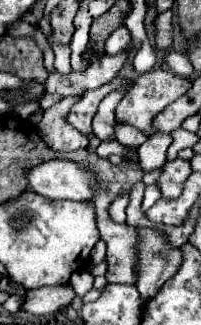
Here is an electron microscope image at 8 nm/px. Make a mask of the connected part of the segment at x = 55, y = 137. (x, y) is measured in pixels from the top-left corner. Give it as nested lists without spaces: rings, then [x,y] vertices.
[[[68,96],[58,100],[52,108],[44,110],[44,118],[40,120],[40,124],[36,126],[42,140],[46,140],[46,144],[50,144],[50,148],[54,150],[74,150],[74,148],[84,148],[88,144],[88,138],[82,136],[74,126],[70,126],[64,116],[70,112],[72,104],[78,100],[80,96]]]

